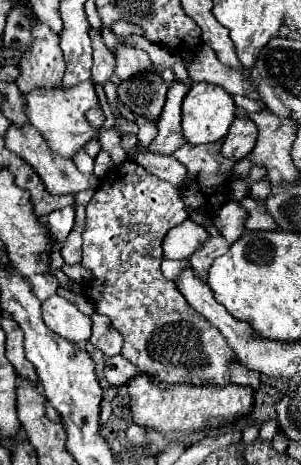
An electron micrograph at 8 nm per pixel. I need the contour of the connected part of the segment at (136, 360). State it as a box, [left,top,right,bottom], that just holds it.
[81,162,237,384]

